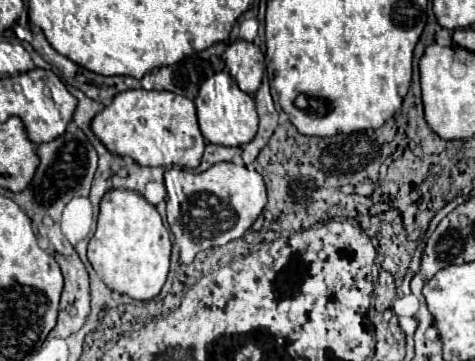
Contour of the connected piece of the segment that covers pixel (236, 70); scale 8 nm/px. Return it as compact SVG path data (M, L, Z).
M238 40L226 48L222 60L242 92L254 94L258 90L264 76L266 62L262 50L256 44Z

